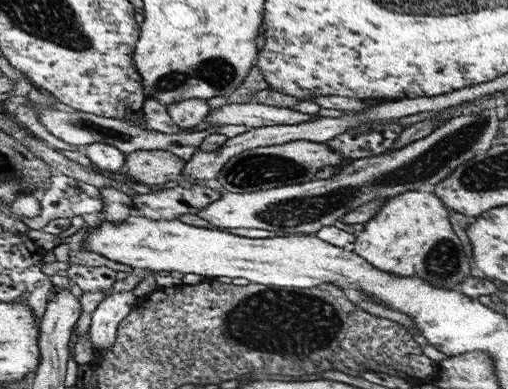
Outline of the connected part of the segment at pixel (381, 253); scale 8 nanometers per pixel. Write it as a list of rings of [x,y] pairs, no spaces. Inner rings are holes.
[[[412,190],[389,197],[388,202],[378,206],[362,225],[362,231],[355,234],[349,249],[376,270],[394,276],[418,275],[436,288],[460,292],[458,284],[469,276],[470,264],[452,231],[448,211],[432,191]]]

